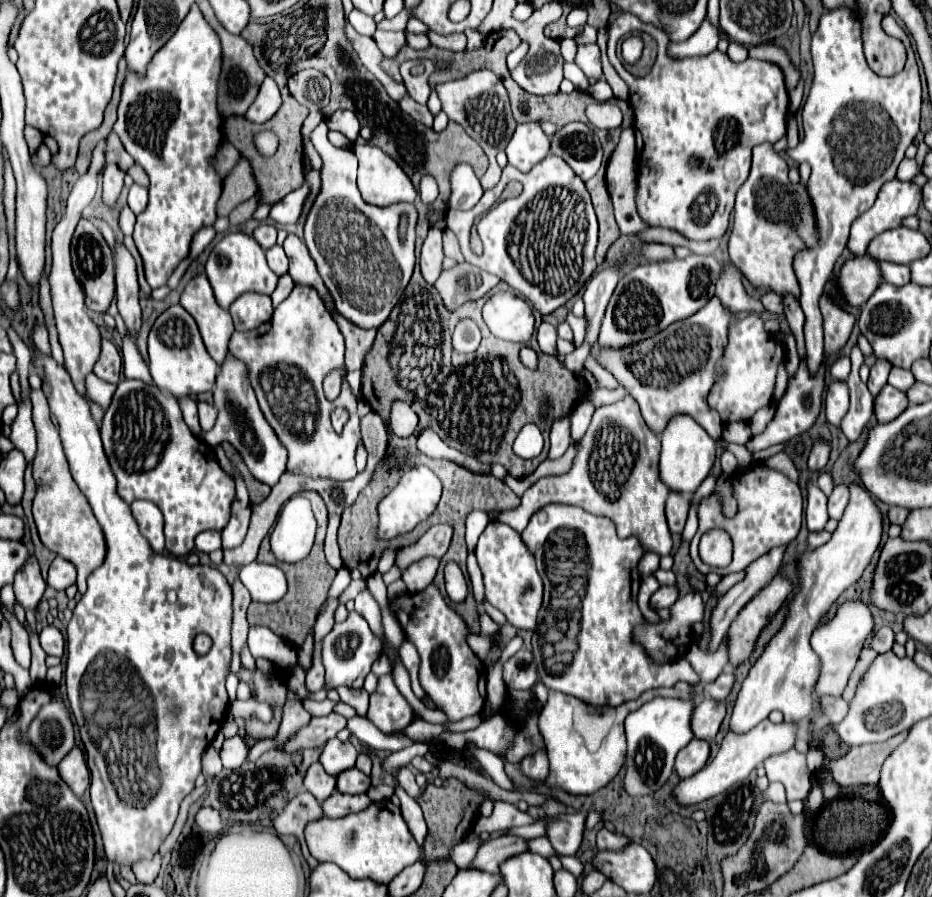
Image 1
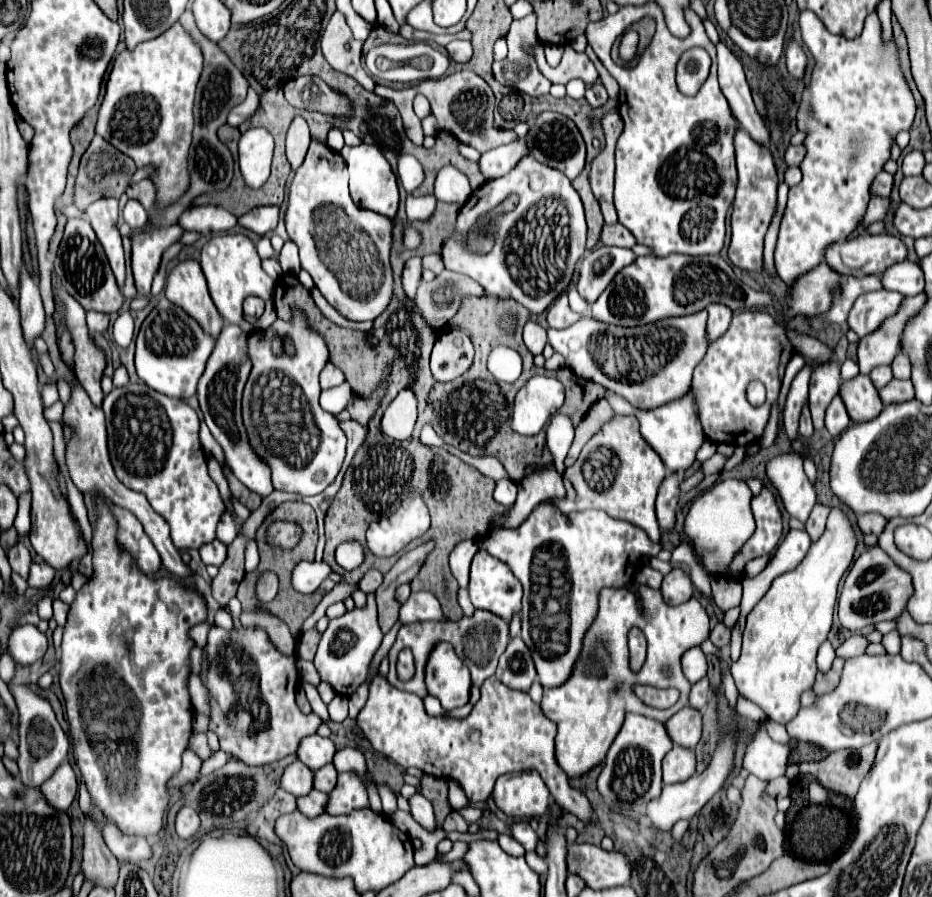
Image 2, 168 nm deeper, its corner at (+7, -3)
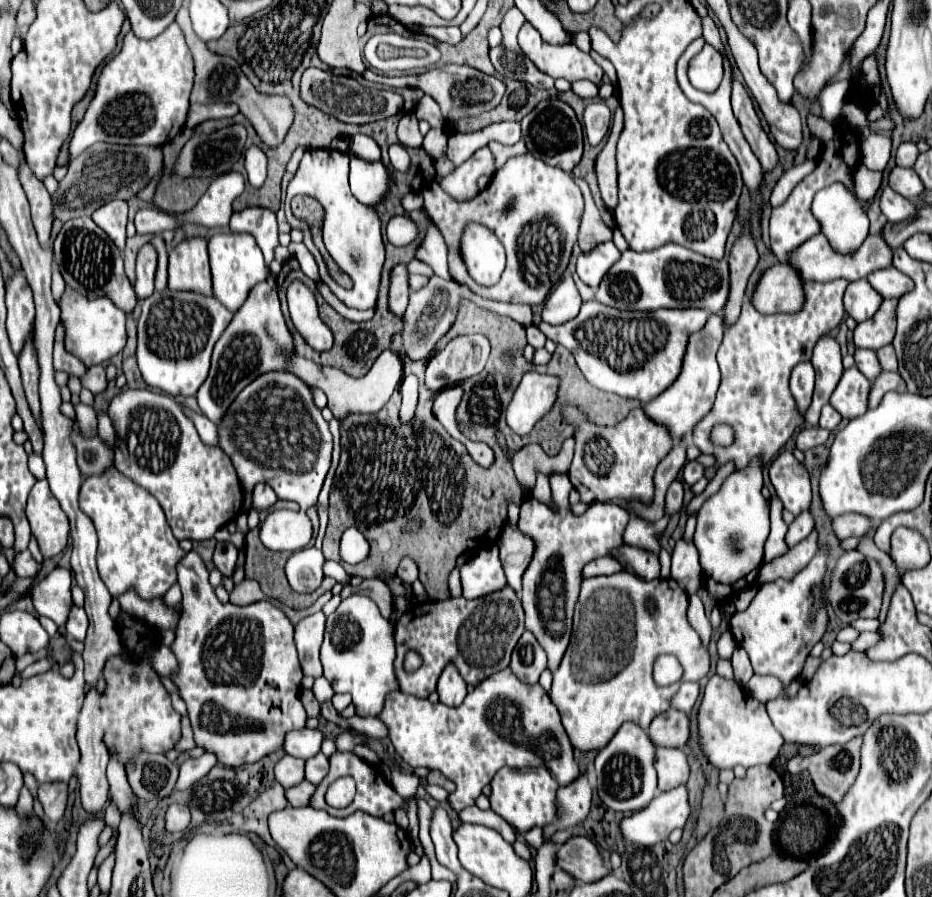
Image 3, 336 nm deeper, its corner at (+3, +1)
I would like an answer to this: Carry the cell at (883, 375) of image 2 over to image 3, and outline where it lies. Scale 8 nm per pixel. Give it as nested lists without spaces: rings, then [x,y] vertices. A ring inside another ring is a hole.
[[[856,349],[856,367],[872,381],[876,379],[876,375],[882,373],[882,367],[880,367],[880,361],[876,359],[876,351],[870,351],[870,349]]]

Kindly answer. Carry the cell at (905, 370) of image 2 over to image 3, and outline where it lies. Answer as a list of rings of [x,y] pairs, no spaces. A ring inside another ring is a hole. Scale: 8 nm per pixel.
[[[886,345],[876,353],[878,353],[880,365],[882,365],[884,371],[898,371],[898,359],[896,359],[896,351],[894,351],[892,345]]]

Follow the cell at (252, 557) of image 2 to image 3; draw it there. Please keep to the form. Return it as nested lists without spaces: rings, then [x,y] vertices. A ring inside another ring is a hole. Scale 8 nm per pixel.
[[[188,409],[188,417],[192,417],[192,421],[196,423],[196,429],[198,429],[198,435],[200,439],[206,443],[206,445],[212,445],[212,447],[220,447],[220,439],[216,439],[216,425],[204,417],[204,415],[196,415]]]

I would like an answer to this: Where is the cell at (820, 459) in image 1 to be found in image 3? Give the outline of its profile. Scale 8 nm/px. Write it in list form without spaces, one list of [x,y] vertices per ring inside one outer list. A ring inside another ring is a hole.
[[[810,361],[800,363],[790,377],[790,391],[796,399],[796,409],[802,413],[810,407],[812,403],[812,393],[814,393],[814,367]]]

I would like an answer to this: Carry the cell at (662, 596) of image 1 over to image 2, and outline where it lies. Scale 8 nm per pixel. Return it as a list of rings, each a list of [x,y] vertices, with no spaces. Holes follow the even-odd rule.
[[[674,567],[666,577],[664,577],[664,583],[662,583],[662,595],[664,599],[668,599],[668,603],[676,605],[676,603],[684,603],[692,597],[694,593],[694,587],[692,587],[692,581],[690,581],[690,575],[680,569],[680,567]]]

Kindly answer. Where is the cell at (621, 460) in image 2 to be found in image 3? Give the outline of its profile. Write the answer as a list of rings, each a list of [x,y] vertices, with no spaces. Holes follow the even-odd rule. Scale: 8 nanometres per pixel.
[[[564,407],[564,417],[576,423],[576,453],[570,467],[570,481],[580,493],[582,503],[624,497],[628,501],[640,499],[640,503],[650,503],[654,495],[654,471],[660,459],[668,455],[674,447],[672,437],[662,425],[650,421],[642,409],[634,409],[624,421],[614,427],[598,427],[582,421],[582,413],[574,407]]]

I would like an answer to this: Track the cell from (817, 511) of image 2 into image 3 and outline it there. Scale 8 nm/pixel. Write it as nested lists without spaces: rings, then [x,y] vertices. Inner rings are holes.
[[[814,529],[804,541],[800,541],[788,553],[784,553],[778,559],[772,559],[770,563],[764,563],[760,569],[758,581],[768,583],[768,581],[776,581],[778,577],[782,577],[782,579],[794,577],[800,569],[804,569],[810,563],[810,559],[816,555],[816,551],[818,551],[818,531]]]

